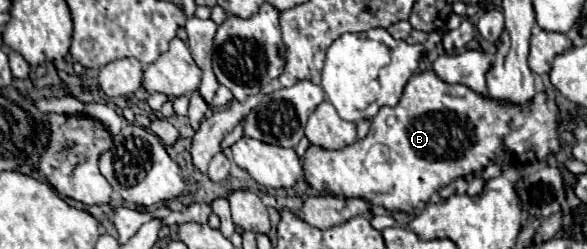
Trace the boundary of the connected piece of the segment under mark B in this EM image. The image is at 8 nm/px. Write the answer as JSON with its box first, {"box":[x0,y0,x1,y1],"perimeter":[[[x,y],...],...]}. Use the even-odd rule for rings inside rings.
{"box":[302,70,560,212],"perimeter":[[[432,70],[418,72],[408,80],[398,104],[394,108],[390,106],[380,108],[376,118],[372,118],[370,132],[364,140],[356,140],[354,144],[344,146],[342,150],[326,150],[310,144],[310,148],[302,156],[304,178],[310,184],[310,188],[318,192],[328,192],[344,198],[364,198],[370,204],[384,206],[387,210],[412,212],[416,206],[430,202],[432,194],[438,188],[450,184],[460,176],[468,176],[482,170],[490,160],[498,160],[500,164],[508,158],[518,162],[526,160],[542,162],[546,160],[548,154],[556,152],[560,148],[556,132],[556,116],[552,110],[548,110],[546,100],[548,100],[546,92],[538,92],[536,100],[532,100],[532,112],[516,112],[516,108],[500,108],[500,104],[472,92],[466,86],[446,84]],[[374,144],[384,144],[388,148],[388,154],[378,164],[364,164],[368,150]]]}

